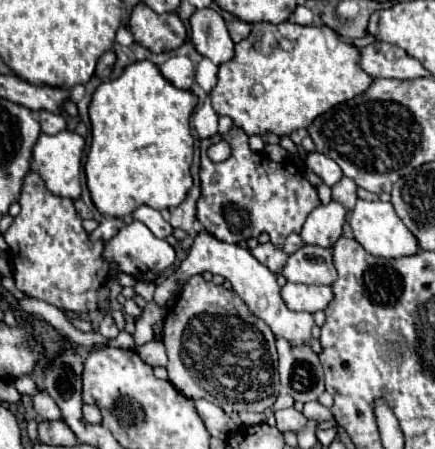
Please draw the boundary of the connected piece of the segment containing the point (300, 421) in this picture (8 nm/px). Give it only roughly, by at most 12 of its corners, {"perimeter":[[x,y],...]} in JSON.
{"perimeter":[[295,407],[275,411],[277,429],[299,431],[307,419]]}

